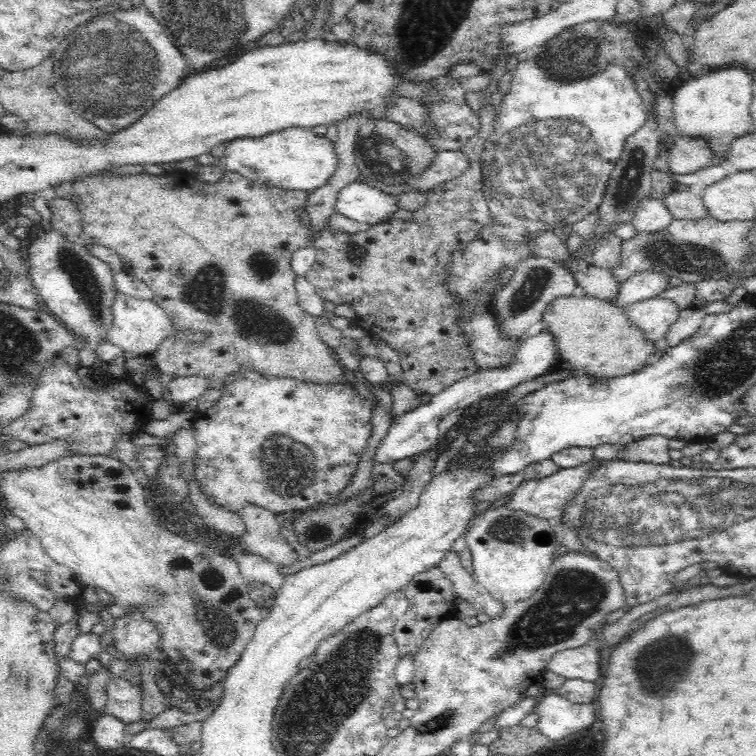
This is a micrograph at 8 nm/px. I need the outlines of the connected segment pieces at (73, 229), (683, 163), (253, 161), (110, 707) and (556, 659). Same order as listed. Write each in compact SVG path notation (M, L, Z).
M65 198L52 199L47 204L52 212L52 228L65 234L66 239L78 241L82 232L82 213L78 205Z
M672 136L673 144L667 156L672 173L692 174L702 168L715 164L715 156L709 142L703 138Z
M292 126L278 132L272 132L266 136L256 138L254 136L240 137L227 143L222 156L216 158L218 170L236 172L248 179L268 183L276 188L285 190L314 191L326 184L336 171L336 153L333 142L324 136L313 133L312 130Z
M111 676L105 690L105 713L120 719L124 725L141 722L141 688L133 686L128 680Z
M592 645L566 649L558 652L550 660L547 668L566 679L581 679L596 683L600 681L598 651L598 648Z

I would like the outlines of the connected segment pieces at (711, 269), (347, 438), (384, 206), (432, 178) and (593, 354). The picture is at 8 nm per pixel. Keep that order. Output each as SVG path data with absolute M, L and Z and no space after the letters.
M710 217L699 220L673 220L664 230L658 232L638 232L632 240L623 241L618 264L610 268L619 283L643 270L662 273L667 277L676 276L683 282L698 280L722 280L730 272L741 268L743 259L749 254L749 246L742 241L752 227L752 221L718 222Z
M243 371L238 374L238 378L224 386L221 397L214 404L214 408L203 414L200 418L195 418L192 433L197 440L196 447L196 470L194 474L198 479L201 491L210 504L217 504L222 509L236 512L240 506L251 502L256 506L266 508L275 513L287 513L307 510L316 503L328 501L338 497L341 492L352 483L352 477L358 470L360 456L364 454L364 448L368 444L368 438L372 434L372 408L377 400L365 400L354 389L352 379L349 378L340 382L330 382L329 384L318 384L317 382L308 382L307 380L298 380L290 377L280 377L274 375L261 375L254 371Z
M355 181L338 194L335 211L350 220L372 226L390 222L397 207L393 195Z
M460 151L437 152L428 168L424 168L422 173L411 175L400 185L404 184L412 188L413 192L416 190L416 192L427 193L432 188L460 176L465 172L466 166L468 166L468 159Z
M558 296L546 304L541 324L552 335L558 360L570 362L572 369L591 376L622 376L636 372L656 356L655 343L646 341L633 328L622 308L610 301L590 296Z

